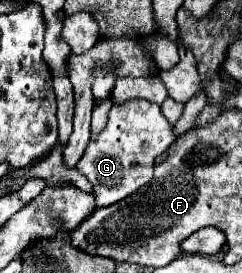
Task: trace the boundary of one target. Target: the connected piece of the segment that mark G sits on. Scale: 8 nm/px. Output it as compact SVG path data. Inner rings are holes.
M131 100L125 102L121 106L115 106L109 110L109 122L105 126L105 130L89 142L83 158L77 164L77 170L93 184L93 196L95 196L95 210L97 208L105 208L109 204L119 202L121 198L129 196L131 192L135 192L137 188L141 188L143 184L147 184L153 178L153 164L155 158L159 154L163 154L173 142L177 142L179 134L175 134L175 124L171 124L163 112L161 106L149 102L149 100Z

